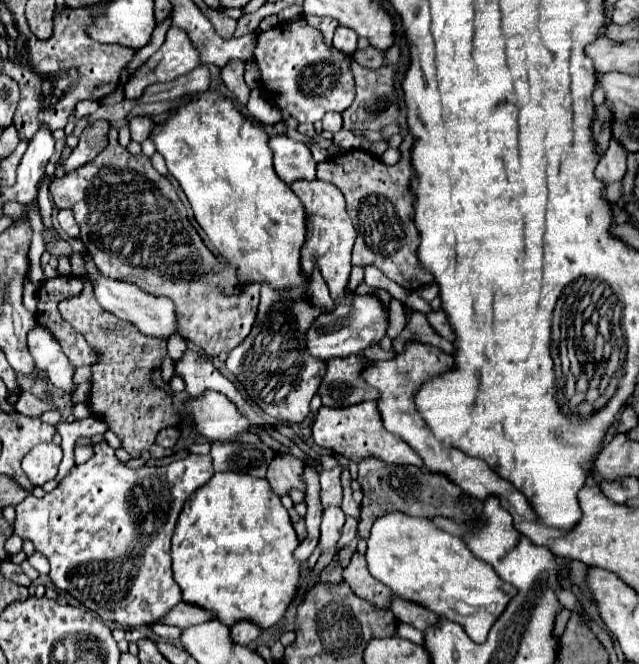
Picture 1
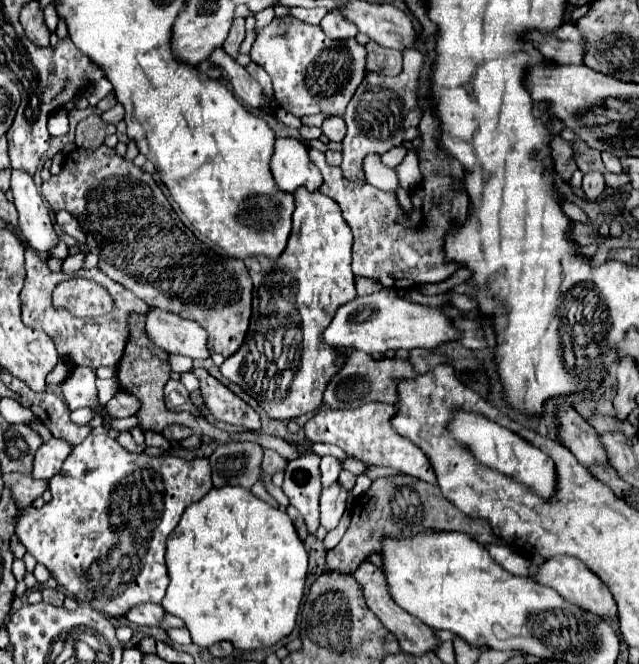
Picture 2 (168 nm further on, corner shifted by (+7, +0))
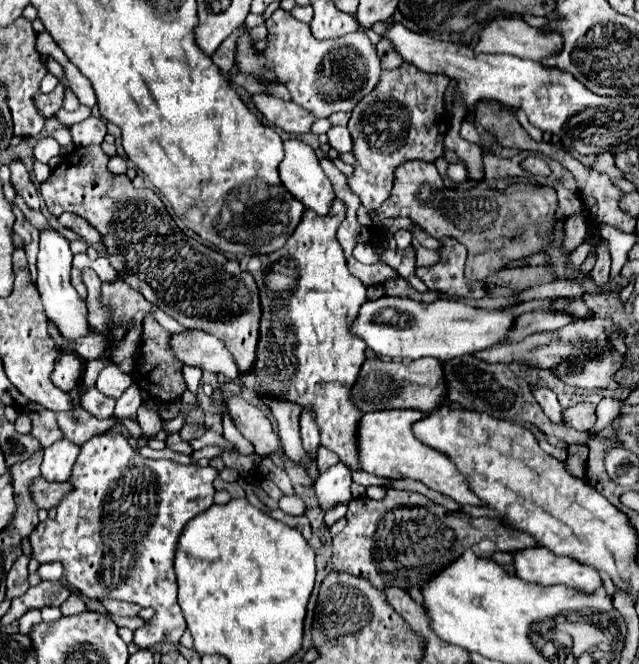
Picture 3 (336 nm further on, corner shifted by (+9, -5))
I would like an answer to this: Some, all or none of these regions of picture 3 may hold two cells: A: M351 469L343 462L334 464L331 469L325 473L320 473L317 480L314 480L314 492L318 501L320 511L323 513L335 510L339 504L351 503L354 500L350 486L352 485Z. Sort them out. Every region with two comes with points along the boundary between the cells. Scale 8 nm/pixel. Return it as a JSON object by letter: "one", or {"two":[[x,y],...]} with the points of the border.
{"A":"one"}

